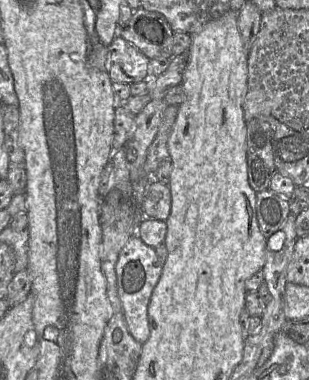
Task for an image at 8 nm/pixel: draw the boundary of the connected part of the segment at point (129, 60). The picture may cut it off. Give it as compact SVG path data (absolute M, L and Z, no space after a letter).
M116 36L110 46L106 60L106 71L112 82L137 83L148 75L148 59L122 36Z

